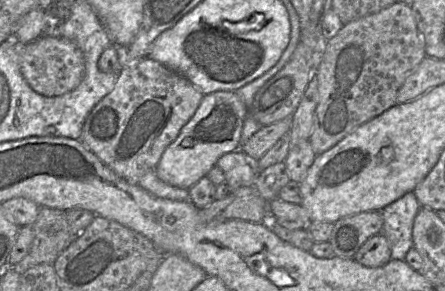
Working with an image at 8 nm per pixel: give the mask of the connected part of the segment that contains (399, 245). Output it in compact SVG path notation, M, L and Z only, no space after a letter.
M409 192L381 211L382 233L389 242L392 259L404 260L408 250L413 247L412 227L420 209L414 193Z

